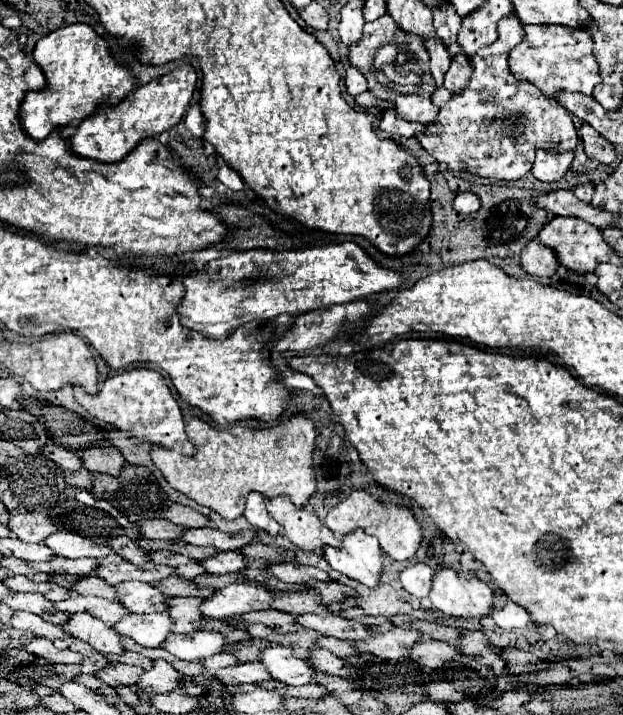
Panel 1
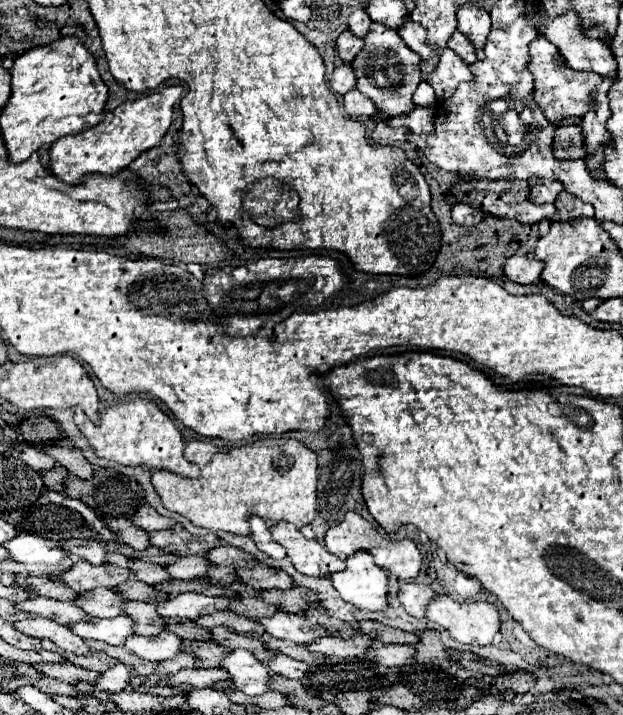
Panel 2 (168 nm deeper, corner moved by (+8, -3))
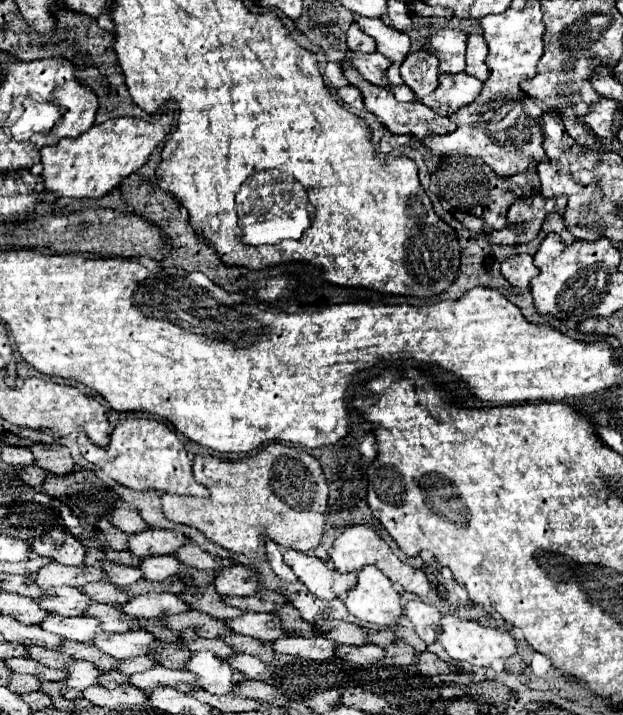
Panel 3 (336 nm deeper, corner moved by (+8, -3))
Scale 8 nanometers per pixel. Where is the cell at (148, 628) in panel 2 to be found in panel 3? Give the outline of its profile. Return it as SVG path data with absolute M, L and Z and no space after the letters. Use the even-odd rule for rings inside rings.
M92 604L86 612L86 616L94 616L102 622L102 630L104 632L128 632L134 628L134 618L132 616L124 616L124 612L120 612L120 606L116 604Z

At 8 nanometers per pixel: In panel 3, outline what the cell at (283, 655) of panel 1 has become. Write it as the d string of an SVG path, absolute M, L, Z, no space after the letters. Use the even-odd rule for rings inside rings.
M196 652L186 662L186 668L200 676L198 686L208 690L210 694L228 696L236 690L236 670L212 652Z

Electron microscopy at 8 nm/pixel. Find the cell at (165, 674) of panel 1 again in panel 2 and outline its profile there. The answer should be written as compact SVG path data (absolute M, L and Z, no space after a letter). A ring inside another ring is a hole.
M116 664L108 670L104 670L98 680L92 684L92 690L100 690L100 692L122 692L126 690L126 684L130 682L132 670L126 664Z

